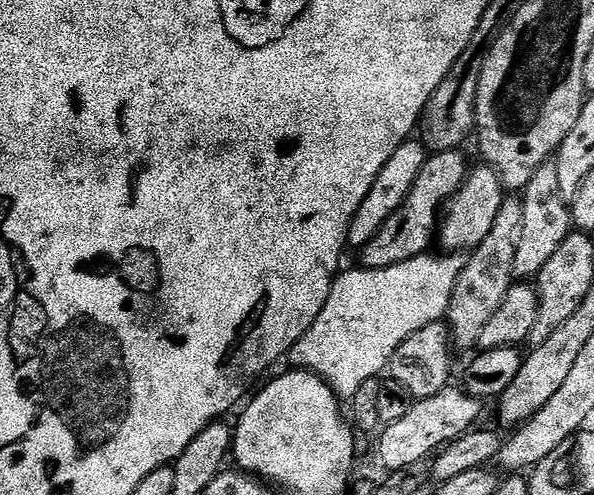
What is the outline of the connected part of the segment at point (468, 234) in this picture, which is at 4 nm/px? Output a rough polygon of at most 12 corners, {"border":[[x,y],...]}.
{"border":[[473,166],[442,208],[438,243],[475,251],[506,192],[500,174]]}

